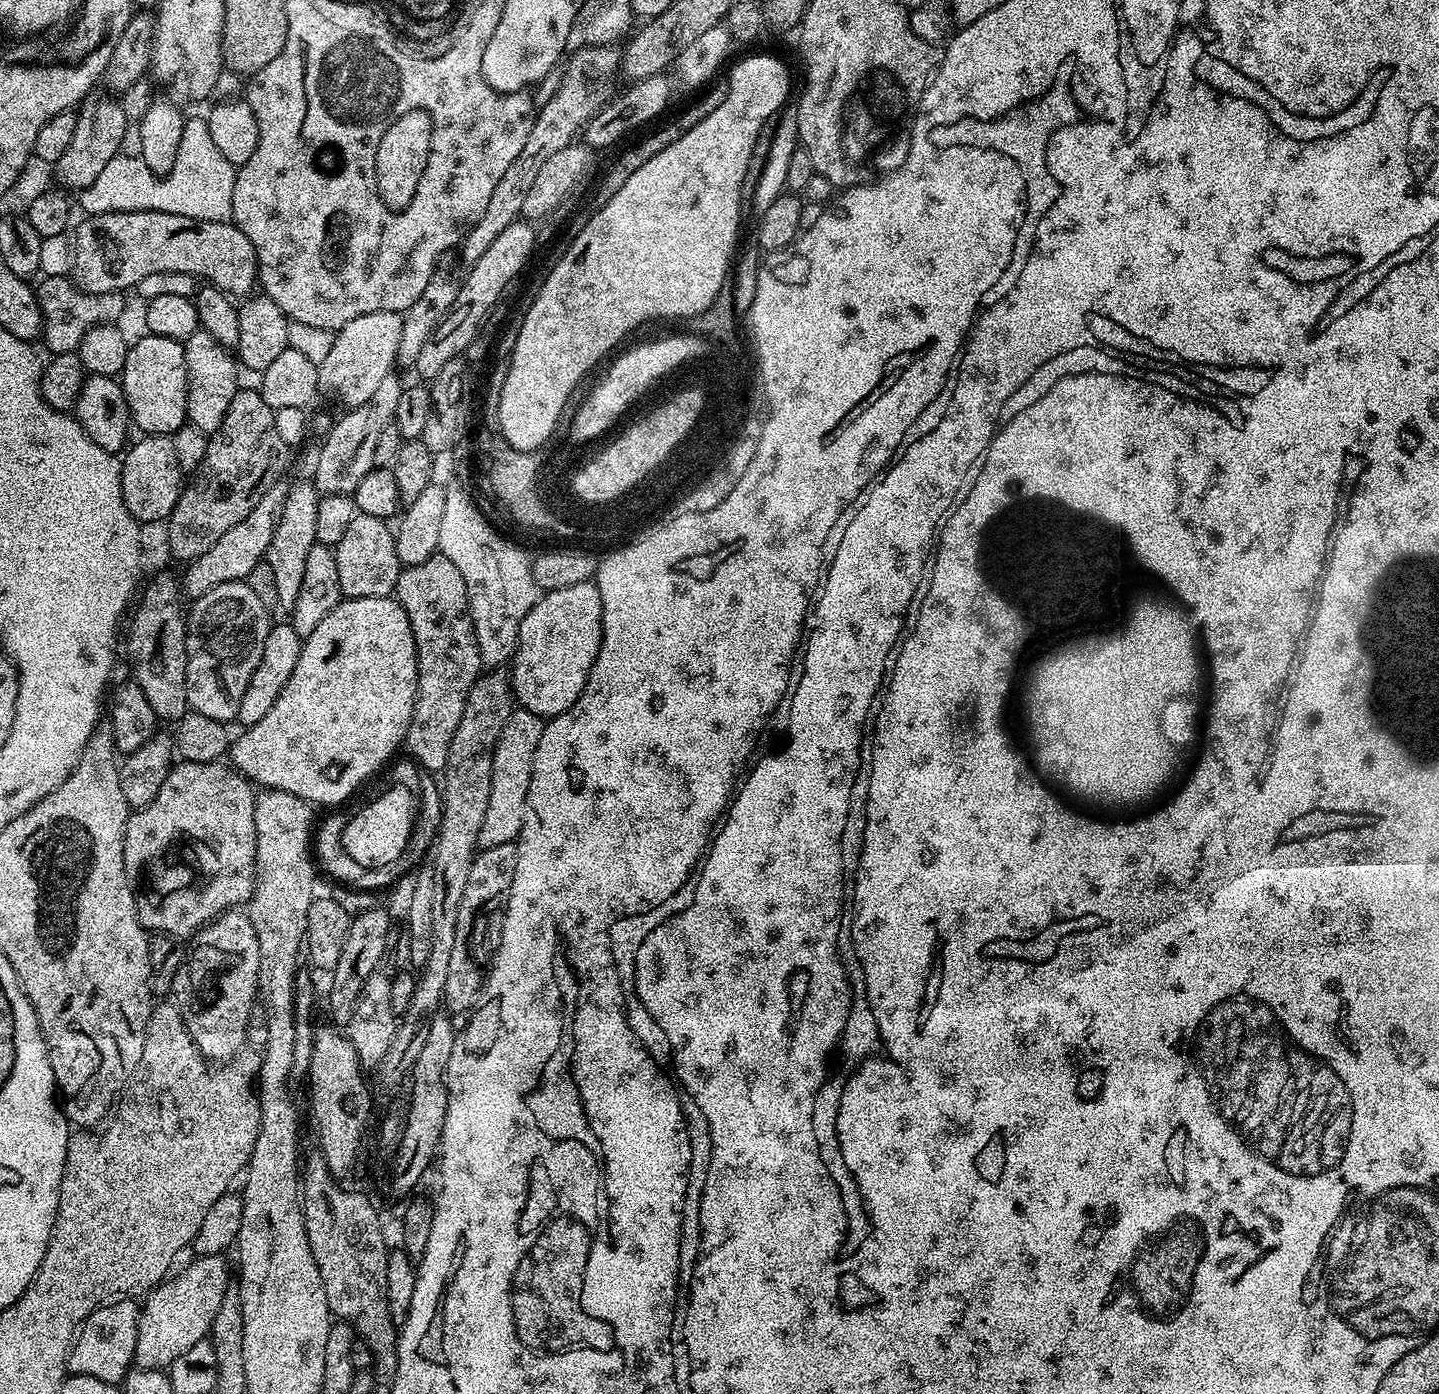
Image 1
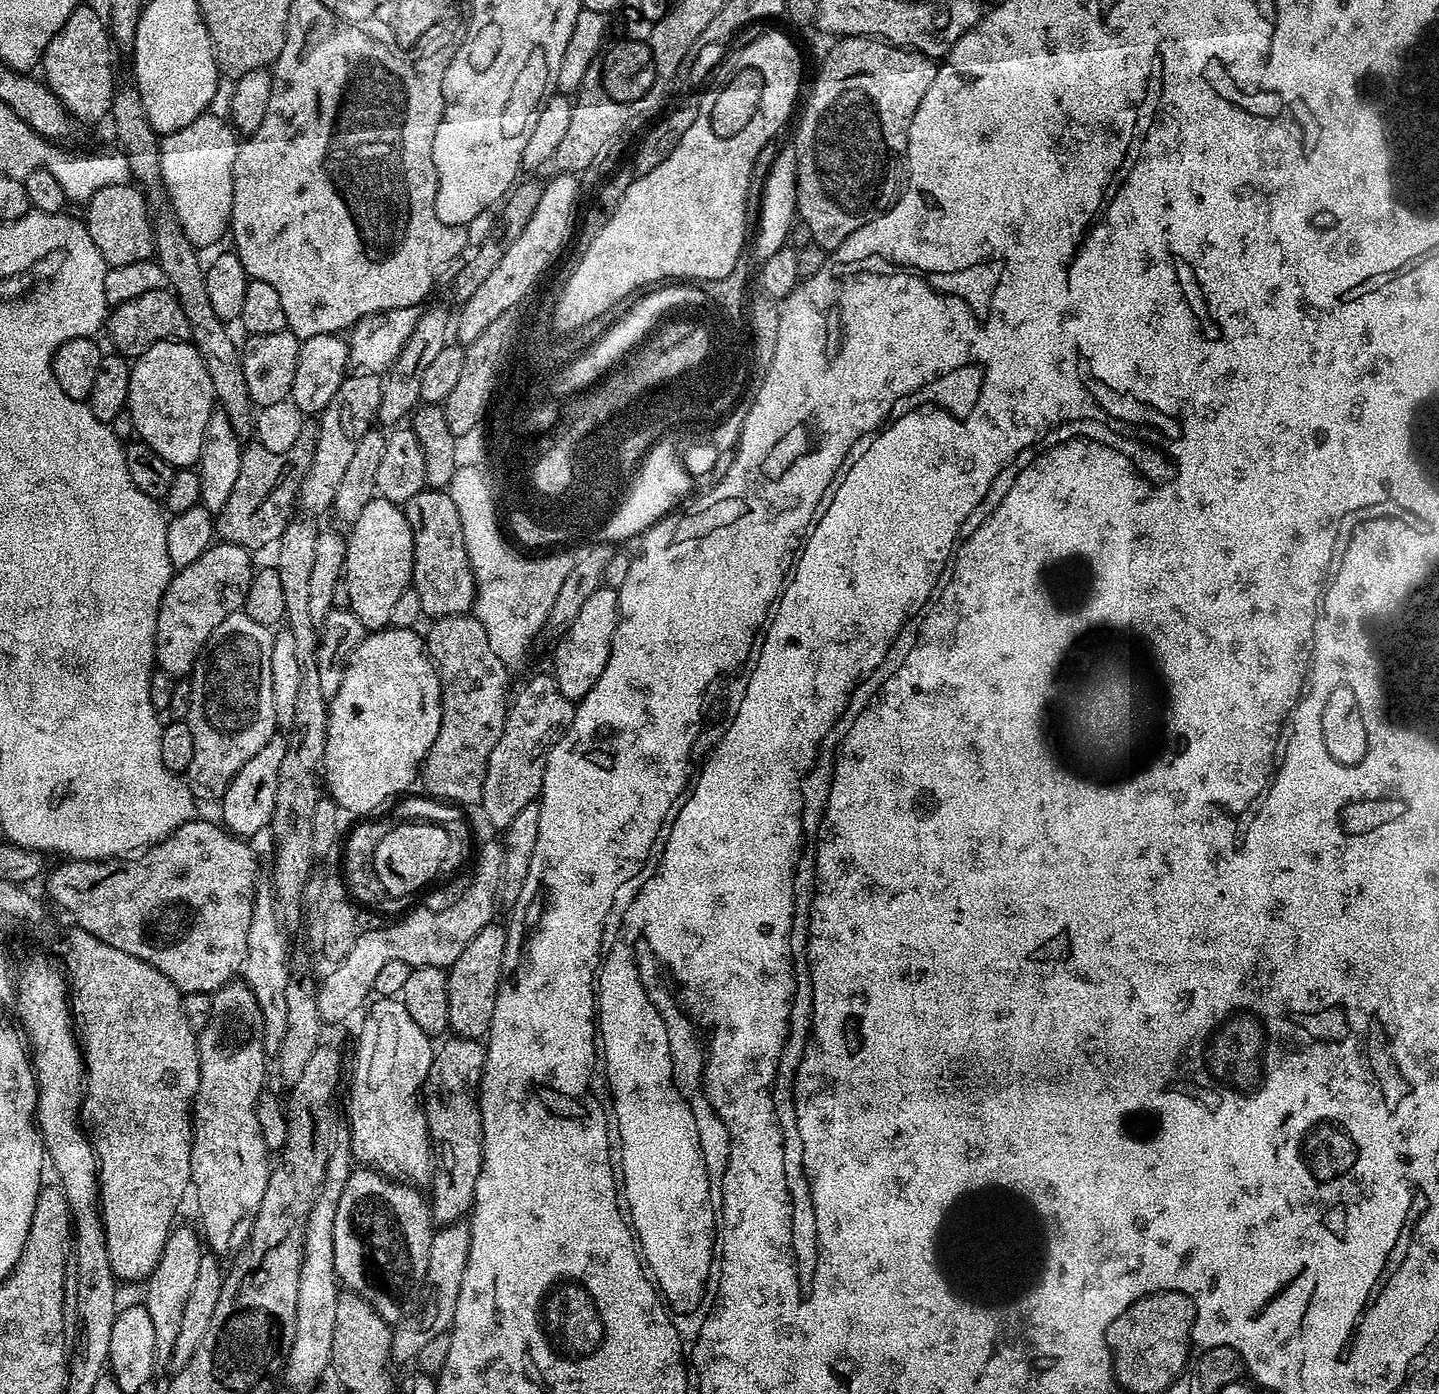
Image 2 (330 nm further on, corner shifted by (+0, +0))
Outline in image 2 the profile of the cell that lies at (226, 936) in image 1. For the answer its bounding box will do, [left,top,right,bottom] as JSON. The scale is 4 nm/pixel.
[191,982,270,1258]

